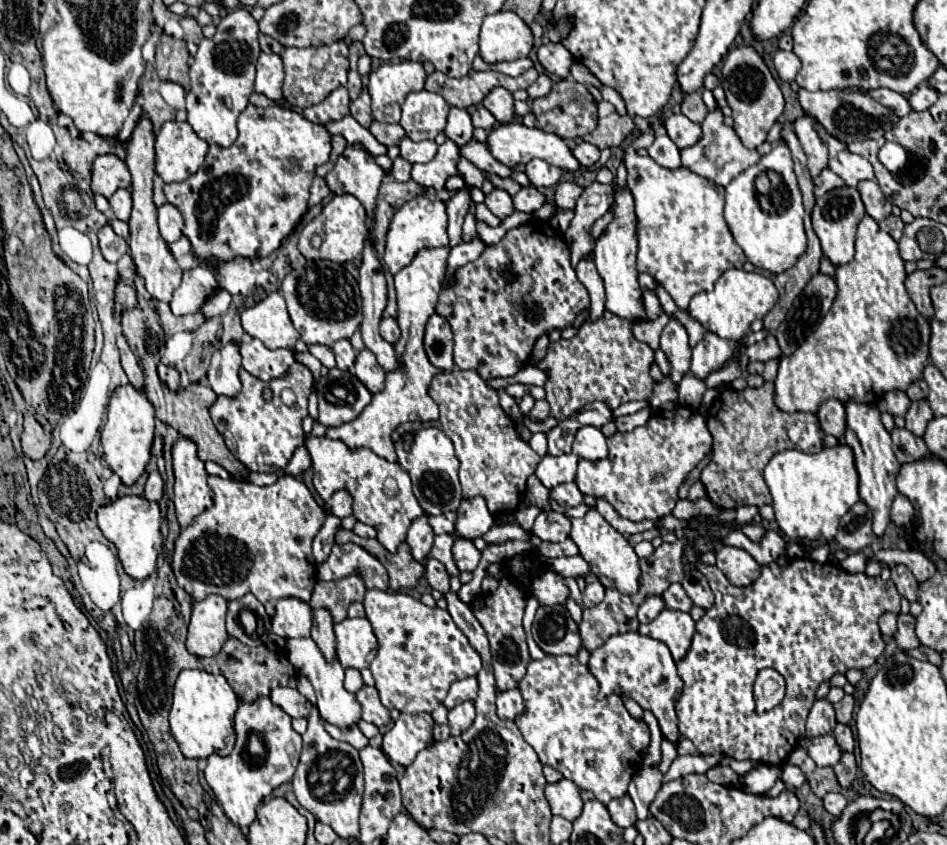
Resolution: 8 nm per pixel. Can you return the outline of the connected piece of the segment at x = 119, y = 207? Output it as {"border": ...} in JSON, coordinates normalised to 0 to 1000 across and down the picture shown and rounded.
{"border":[[[125,224],[114,238],[118,243],[118,250],[120,250],[120,257],[122,259],[127,259],[127,262],[135,262],[137,259],[139,233],[137,233],[137,226],[135,224]]]}

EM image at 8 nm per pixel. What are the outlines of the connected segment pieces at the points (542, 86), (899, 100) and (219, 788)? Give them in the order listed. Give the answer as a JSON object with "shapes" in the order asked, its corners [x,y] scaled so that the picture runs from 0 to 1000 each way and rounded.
{"shapes":[[[[570,89],[555,108],[562,117],[568,117],[568,115],[577,115],[581,110],[581,105],[583,105],[583,93],[579,89]]],[[[929,103],[929,105],[919,105],[919,108],[914,108],[914,110],[917,110],[921,117],[929,120],[931,124],[946,129],[946,134],[950,134],[950,138],[955,138],[955,136],[959,136],[959,134],[963,131],[963,129],[959,129],[959,117],[957,117],[955,112],[950,112],[950,110],[946,110],[946,108],[940,108],[940,105]]],[[[272,825],[266,832],[251,832],[247,846],[249,882],[243,893],[222,893],[215,920],[224,931],[239,967],[251,979],[262,979],[270,969],[270,955],[298,927],[304,927],[313,912],[319,872],[308,863],[306,846],[289,834],[285,825]]]]}

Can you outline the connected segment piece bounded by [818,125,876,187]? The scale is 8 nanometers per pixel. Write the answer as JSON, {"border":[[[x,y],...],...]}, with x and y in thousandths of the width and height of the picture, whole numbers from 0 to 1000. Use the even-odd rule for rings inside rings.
{"border":[[[864,148],[864,157],[870,162],[870,167],[874,169],[874,176],[876,176],[874,198],[883,207],[887,207],[895,221],[904,221],[906,214],[912,214],[912,212],[925,214],[923,200],[921,200],[917,188],[912,188],[912,186],[908,186],[904,181],[895,181],[893,172],[883,167],[879,160],[874,160],[868,148]]]}

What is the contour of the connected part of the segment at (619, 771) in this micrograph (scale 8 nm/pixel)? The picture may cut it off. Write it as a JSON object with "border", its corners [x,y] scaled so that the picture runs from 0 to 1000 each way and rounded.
{"border":[[[577,775],[570,782],[560,782],[555,799],[549,806],[549,820],[553,825],[553,844],[543,851],[553,877],[564,884],[572,905],[581,905],[598,922],[604,922],[612,934],[625,936],[634,950],[642,950],[648,943],[657,943],[663,934],[663,924],[672,915],[669,903],[678,903],[680,889],[686,882],[686,863],[682,853],[667,849],[657,827],[646,820],[631,827],[631,806],[623,796],[621,787],[615,787],[604,775]]]}

